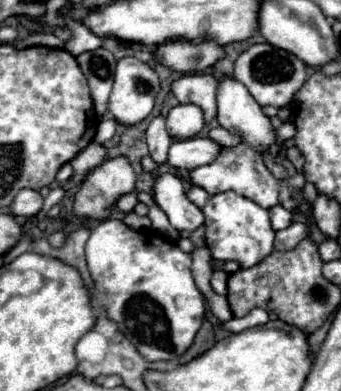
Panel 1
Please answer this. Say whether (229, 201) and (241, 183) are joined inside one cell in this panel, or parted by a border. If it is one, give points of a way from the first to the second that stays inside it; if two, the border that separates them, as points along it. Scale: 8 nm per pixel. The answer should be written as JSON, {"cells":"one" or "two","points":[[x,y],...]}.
{"cells":"two","points":[[210,196],[233,191],[269,210]]}

